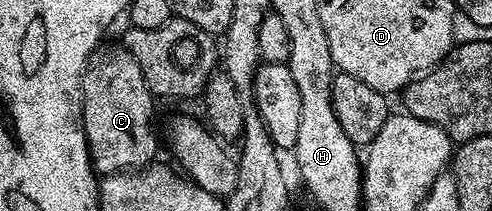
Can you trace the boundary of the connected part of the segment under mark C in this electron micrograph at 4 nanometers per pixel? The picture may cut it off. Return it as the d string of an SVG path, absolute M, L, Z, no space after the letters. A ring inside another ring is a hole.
M105 45L95 49L82 77L82 126L90 147L90 163L99 175L141 171L157 158L158 137L150 122L156 98L144 79L144 71L140 71L140 63L132 59L126 46Z

